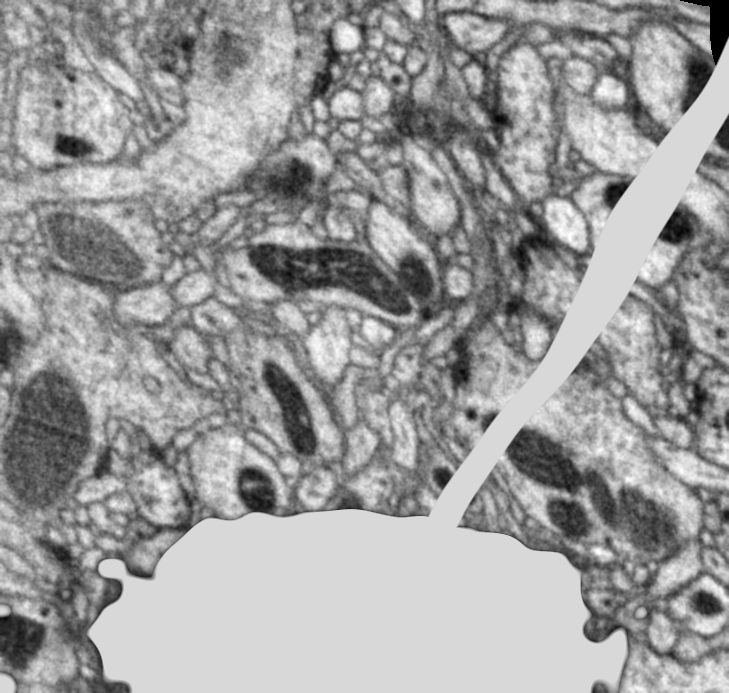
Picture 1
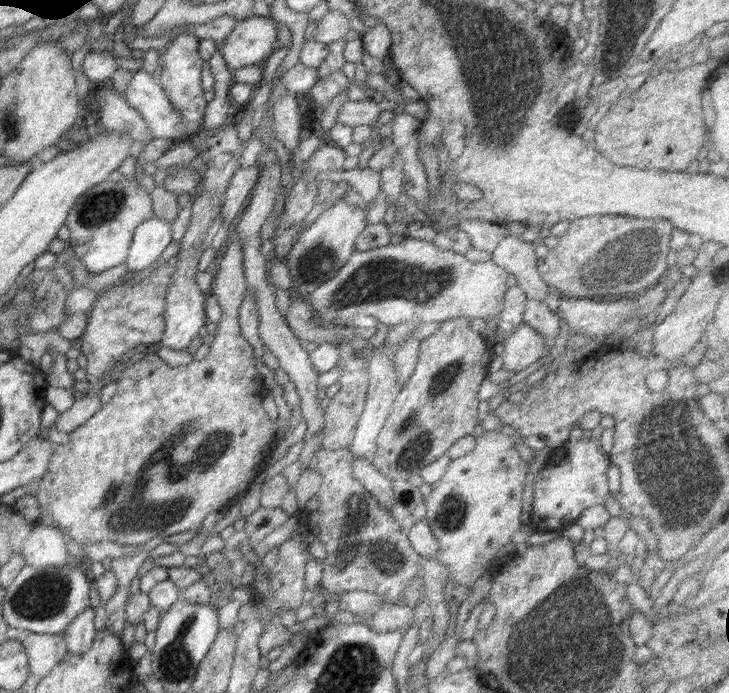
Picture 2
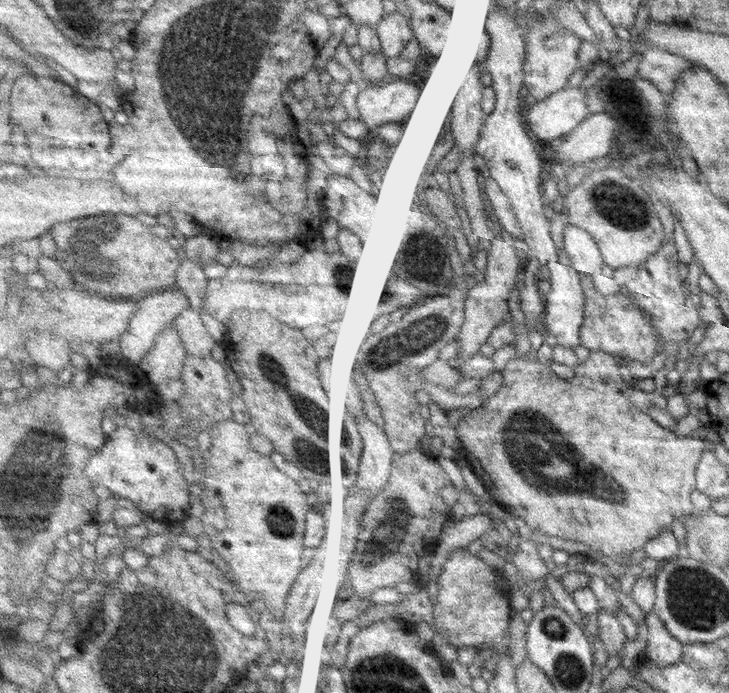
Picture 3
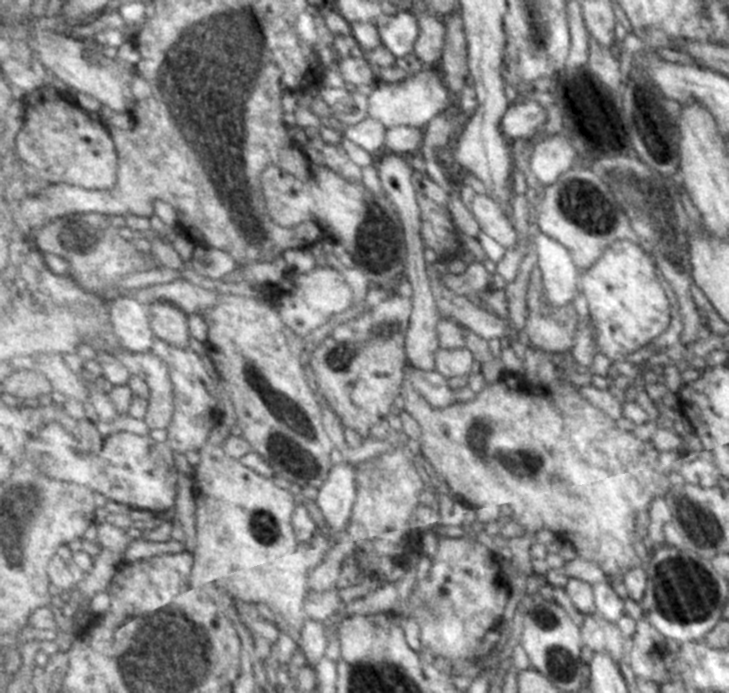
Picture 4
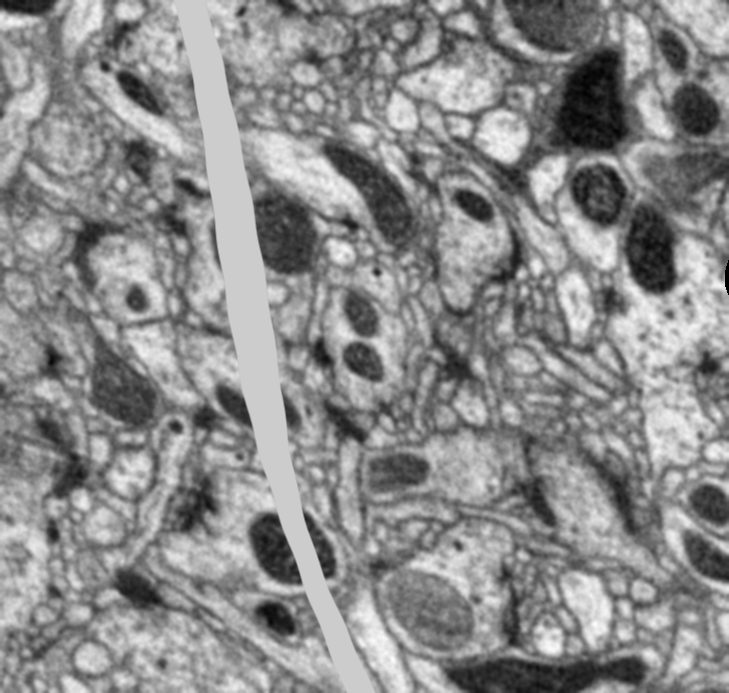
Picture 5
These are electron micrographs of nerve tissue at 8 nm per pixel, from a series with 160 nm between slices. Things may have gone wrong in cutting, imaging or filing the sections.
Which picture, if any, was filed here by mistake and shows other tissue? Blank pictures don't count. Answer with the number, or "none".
none

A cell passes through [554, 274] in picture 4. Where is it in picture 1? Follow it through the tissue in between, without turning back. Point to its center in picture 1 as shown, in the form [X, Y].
[562, 219]

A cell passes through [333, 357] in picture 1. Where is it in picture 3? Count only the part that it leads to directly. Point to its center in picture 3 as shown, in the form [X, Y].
[379, 455]

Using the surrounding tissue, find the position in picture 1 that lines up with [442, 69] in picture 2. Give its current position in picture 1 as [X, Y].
[280, 65]

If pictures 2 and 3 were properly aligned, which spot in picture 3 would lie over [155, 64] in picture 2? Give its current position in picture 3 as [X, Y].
[578, 65]

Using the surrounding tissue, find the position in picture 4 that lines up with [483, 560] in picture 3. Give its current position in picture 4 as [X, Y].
[477, 551]

